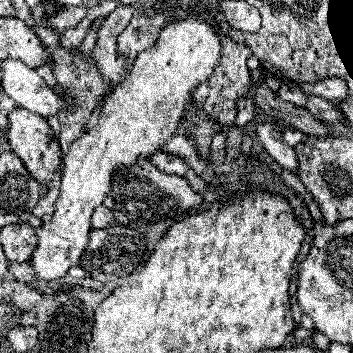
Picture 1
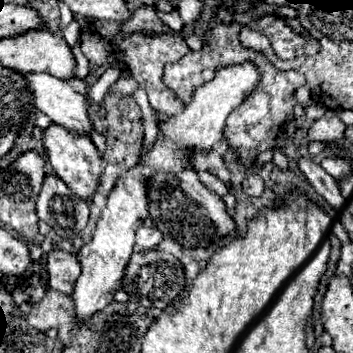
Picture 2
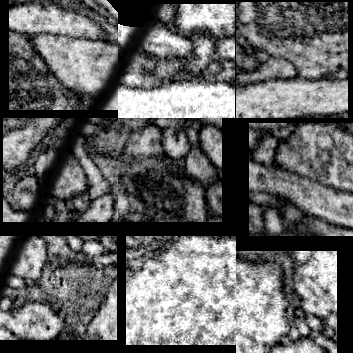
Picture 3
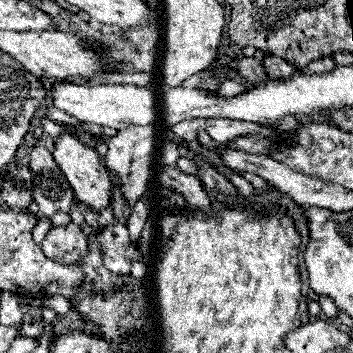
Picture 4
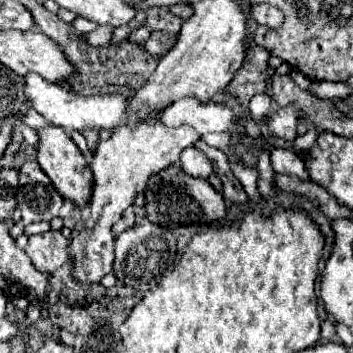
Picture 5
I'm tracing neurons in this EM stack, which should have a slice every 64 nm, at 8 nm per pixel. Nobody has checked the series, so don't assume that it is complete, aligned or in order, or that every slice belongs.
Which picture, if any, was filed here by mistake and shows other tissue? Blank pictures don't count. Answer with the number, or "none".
none

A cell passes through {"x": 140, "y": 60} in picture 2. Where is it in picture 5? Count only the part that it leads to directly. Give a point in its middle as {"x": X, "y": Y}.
{"x": 140, "y": 35}

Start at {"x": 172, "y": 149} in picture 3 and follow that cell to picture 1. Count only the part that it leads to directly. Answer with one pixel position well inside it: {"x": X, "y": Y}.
{"x": 171, "y": 165}

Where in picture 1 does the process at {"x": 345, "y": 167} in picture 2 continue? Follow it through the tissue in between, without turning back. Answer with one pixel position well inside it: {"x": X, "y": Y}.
{"x": 292, "y": 138}

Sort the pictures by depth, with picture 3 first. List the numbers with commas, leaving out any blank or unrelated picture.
3, 4, 5, 1, 2

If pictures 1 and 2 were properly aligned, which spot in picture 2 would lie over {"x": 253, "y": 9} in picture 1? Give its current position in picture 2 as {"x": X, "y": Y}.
{"x": 315, "y": 36}

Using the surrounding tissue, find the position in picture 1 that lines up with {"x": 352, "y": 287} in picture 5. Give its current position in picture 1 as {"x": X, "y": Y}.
{"x": 324, "y": 286}

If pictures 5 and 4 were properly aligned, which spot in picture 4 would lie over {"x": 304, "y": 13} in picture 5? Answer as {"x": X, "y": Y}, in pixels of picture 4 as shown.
{"x": 274, "y": 0}

